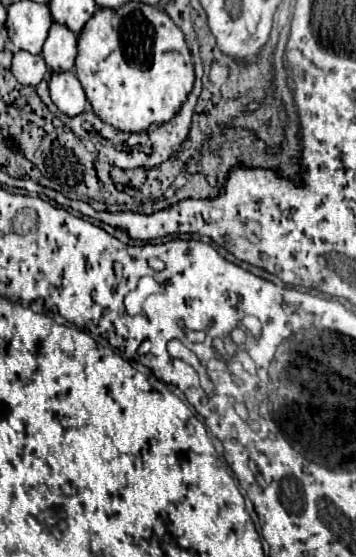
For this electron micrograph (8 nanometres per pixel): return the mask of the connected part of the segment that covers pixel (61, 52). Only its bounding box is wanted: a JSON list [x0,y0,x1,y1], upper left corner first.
[42,22,78,74]

